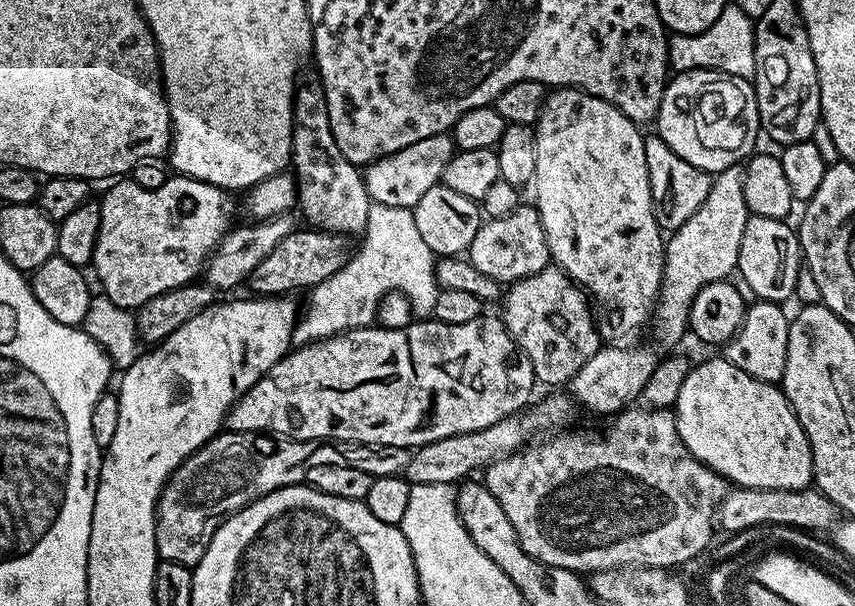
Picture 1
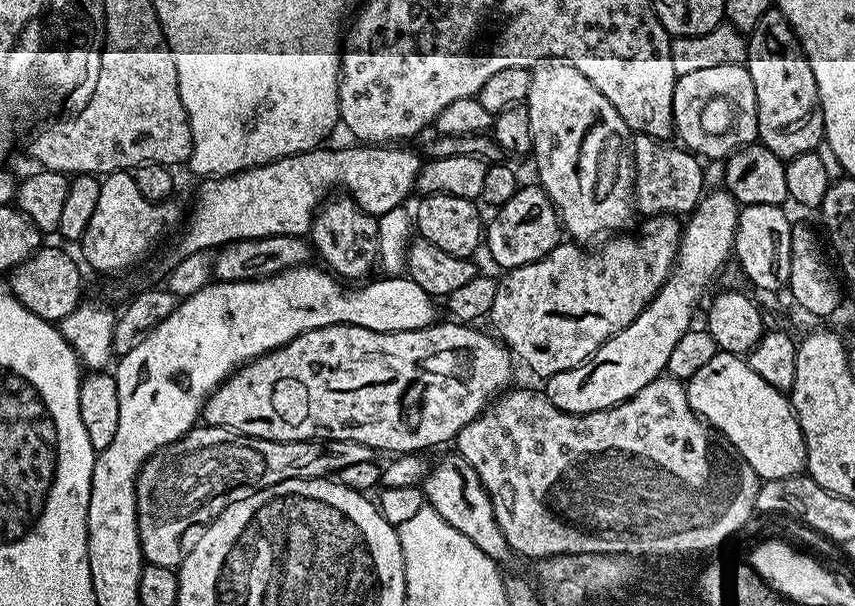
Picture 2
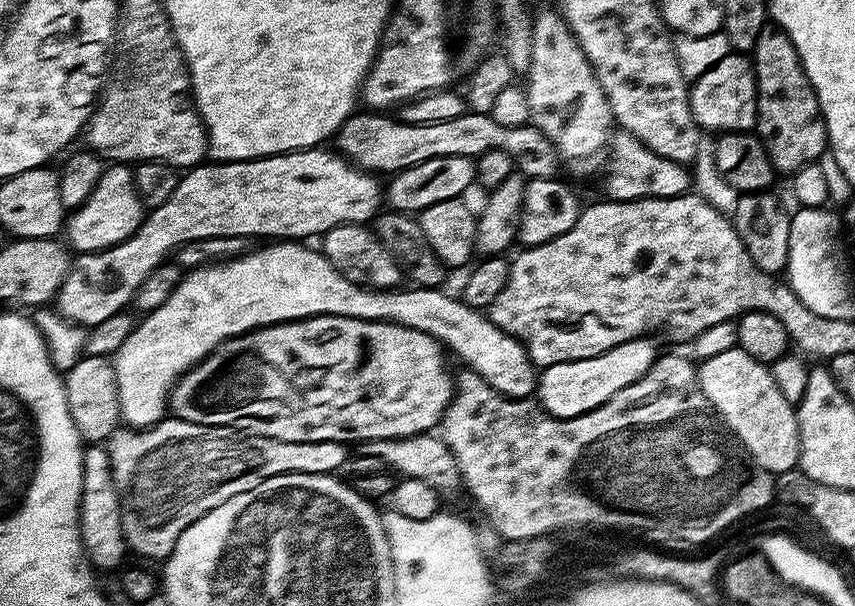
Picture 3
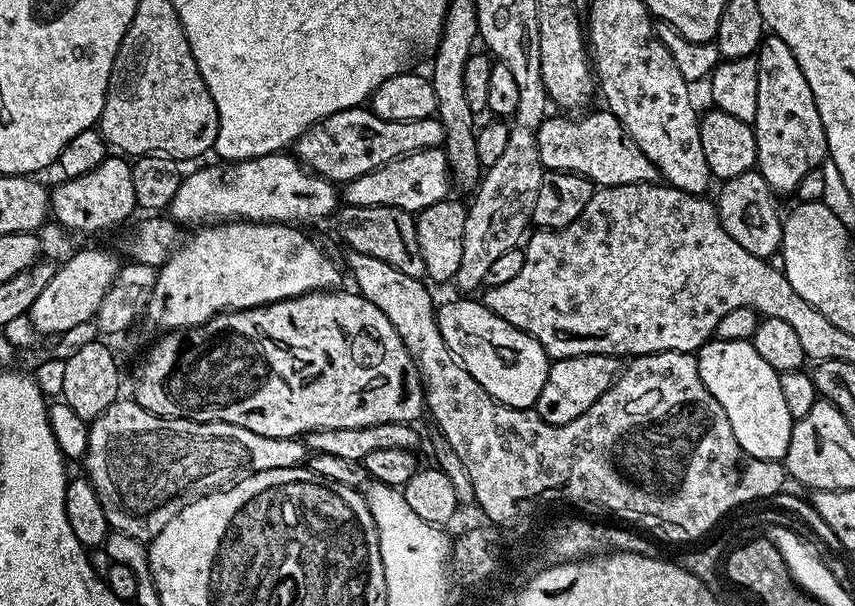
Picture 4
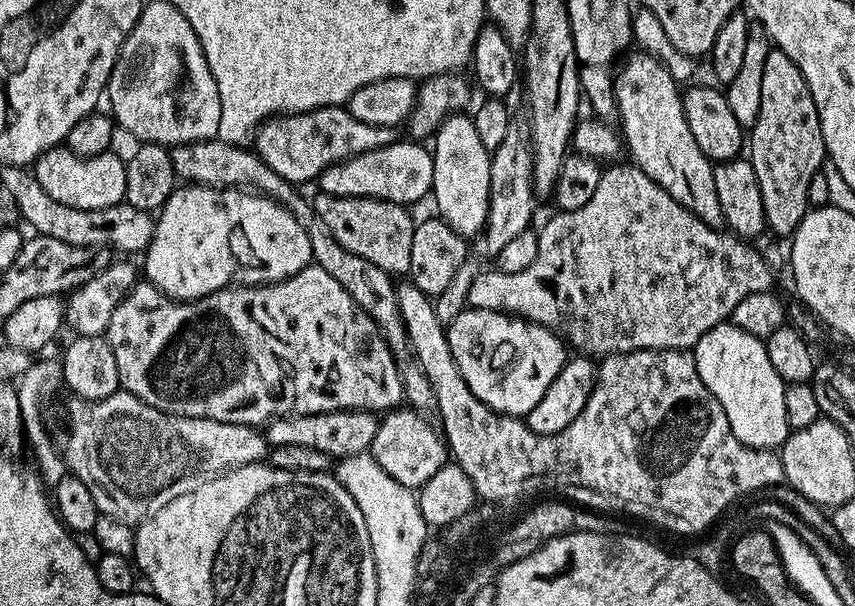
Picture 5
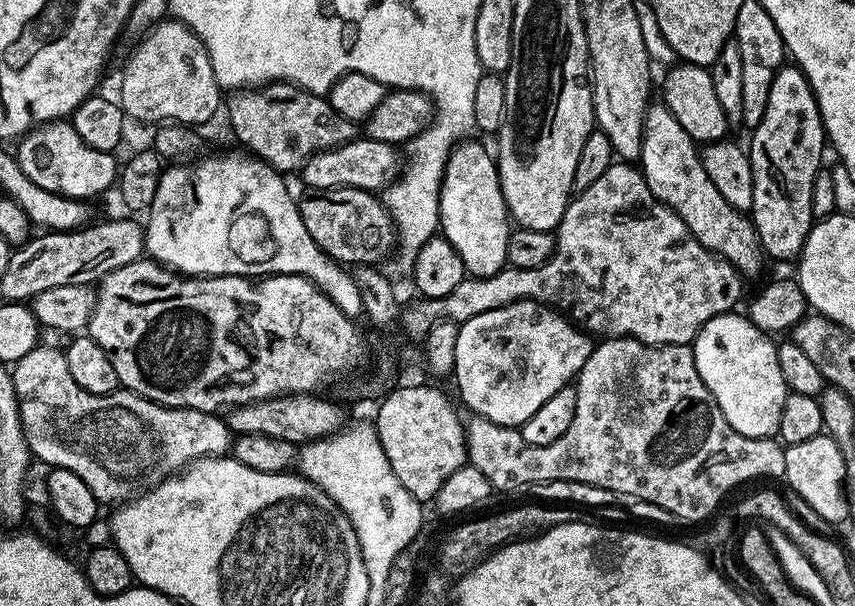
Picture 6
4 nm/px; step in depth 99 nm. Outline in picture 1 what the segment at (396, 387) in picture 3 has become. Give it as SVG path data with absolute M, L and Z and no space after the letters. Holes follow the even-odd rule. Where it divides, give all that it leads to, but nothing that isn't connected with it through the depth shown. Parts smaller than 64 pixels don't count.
M481 314L478 318L474 318L474 322L447 324L435 318L420 318L401 328L369 326L293 347L258 383L250 386L248 393L238 403L232 405L228 411L226 428L230 432L263 432L289 440L351 442L361 446L398 446L415 450L423 444L438 442L442 438L489 428L502 422L507 416L517 415L521 410L529 407L533 399L532 387L537 387L537 384L536 375L530 366L530 358L526 358L526 354L514 342L514 338L506 330L503 319L496 317L495 320L488 314Z

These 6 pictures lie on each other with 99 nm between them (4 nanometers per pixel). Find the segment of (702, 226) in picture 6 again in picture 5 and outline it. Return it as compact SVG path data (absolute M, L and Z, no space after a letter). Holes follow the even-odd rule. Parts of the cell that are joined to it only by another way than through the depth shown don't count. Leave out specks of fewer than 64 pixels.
M636 50L628 58L619 65L614 79L618 128L626 152L632 155L631 163L658 182L674 202L686 206L690 214L707 224L719 225L724 215L722 206L718 206L718 190L714 190L714 164L698 150L698 142L694 142L694 134L686 126L681 85L649 52Z

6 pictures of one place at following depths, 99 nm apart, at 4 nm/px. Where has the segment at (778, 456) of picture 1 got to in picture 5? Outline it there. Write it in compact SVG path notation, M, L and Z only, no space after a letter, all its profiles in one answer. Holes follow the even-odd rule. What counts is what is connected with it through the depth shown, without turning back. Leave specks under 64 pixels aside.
M725 322L714 326L696 344L694 349L696 369L702 378L702 382L718 398L722 410L726 410L726 418L730 422L730 430L746 446L751 448L779 449L790 435L790 429L786 422L786 402L784 401L785 382L770 366L770 354L766 354L764 341L754 334L746 334L746 330L738 330L731 322Z

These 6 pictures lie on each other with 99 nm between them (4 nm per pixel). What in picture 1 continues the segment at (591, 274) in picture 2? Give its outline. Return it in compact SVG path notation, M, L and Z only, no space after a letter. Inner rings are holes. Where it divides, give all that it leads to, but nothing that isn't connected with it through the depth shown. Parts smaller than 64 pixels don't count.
M549 266L538 274L530 274L526 278L517 280L503 293L503 304L502 319L506 330L514 338L517 346L526 354L526 358L530 358L530 366L541 385L567 385L574 378L574 374L578 374L582 370L584 363L602 347L602 337L598 331L597 321L594 319L594 308L589 297L580 285L575 284L558 267Z

